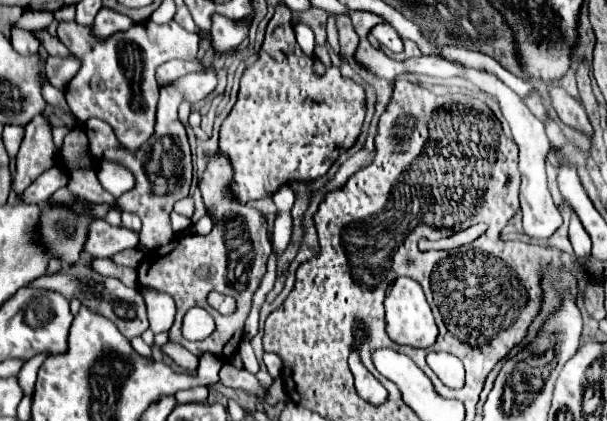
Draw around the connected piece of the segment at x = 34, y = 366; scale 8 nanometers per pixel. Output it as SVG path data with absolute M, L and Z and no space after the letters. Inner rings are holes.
M41 352L41 354L37 354L37 358L31 358L31 360L29 360L29 362L27 362L27 364L21 368L21 372L17 374L25 394L33 394L33 386L35 386L37 370L39 370L39 366L45 362L45 358L47 358L47 356L49 356L47 352Z

